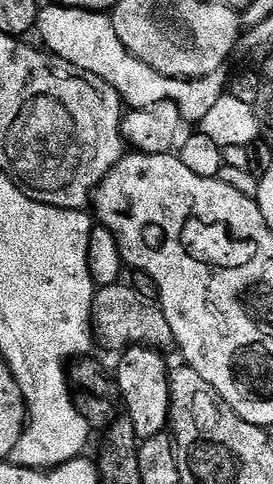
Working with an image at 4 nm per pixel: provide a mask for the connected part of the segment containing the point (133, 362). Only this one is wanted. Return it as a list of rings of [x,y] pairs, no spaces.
[[[133,345],[119,354],[120,366],[114,369],[116,388],[119,400],[122,402],[123,412],[134,423],[134,431],[141,441],[150,439],[154,435],[165,432],[169,428],[170,407],[170,364],[163,352],[152,349],[148,345]]]

